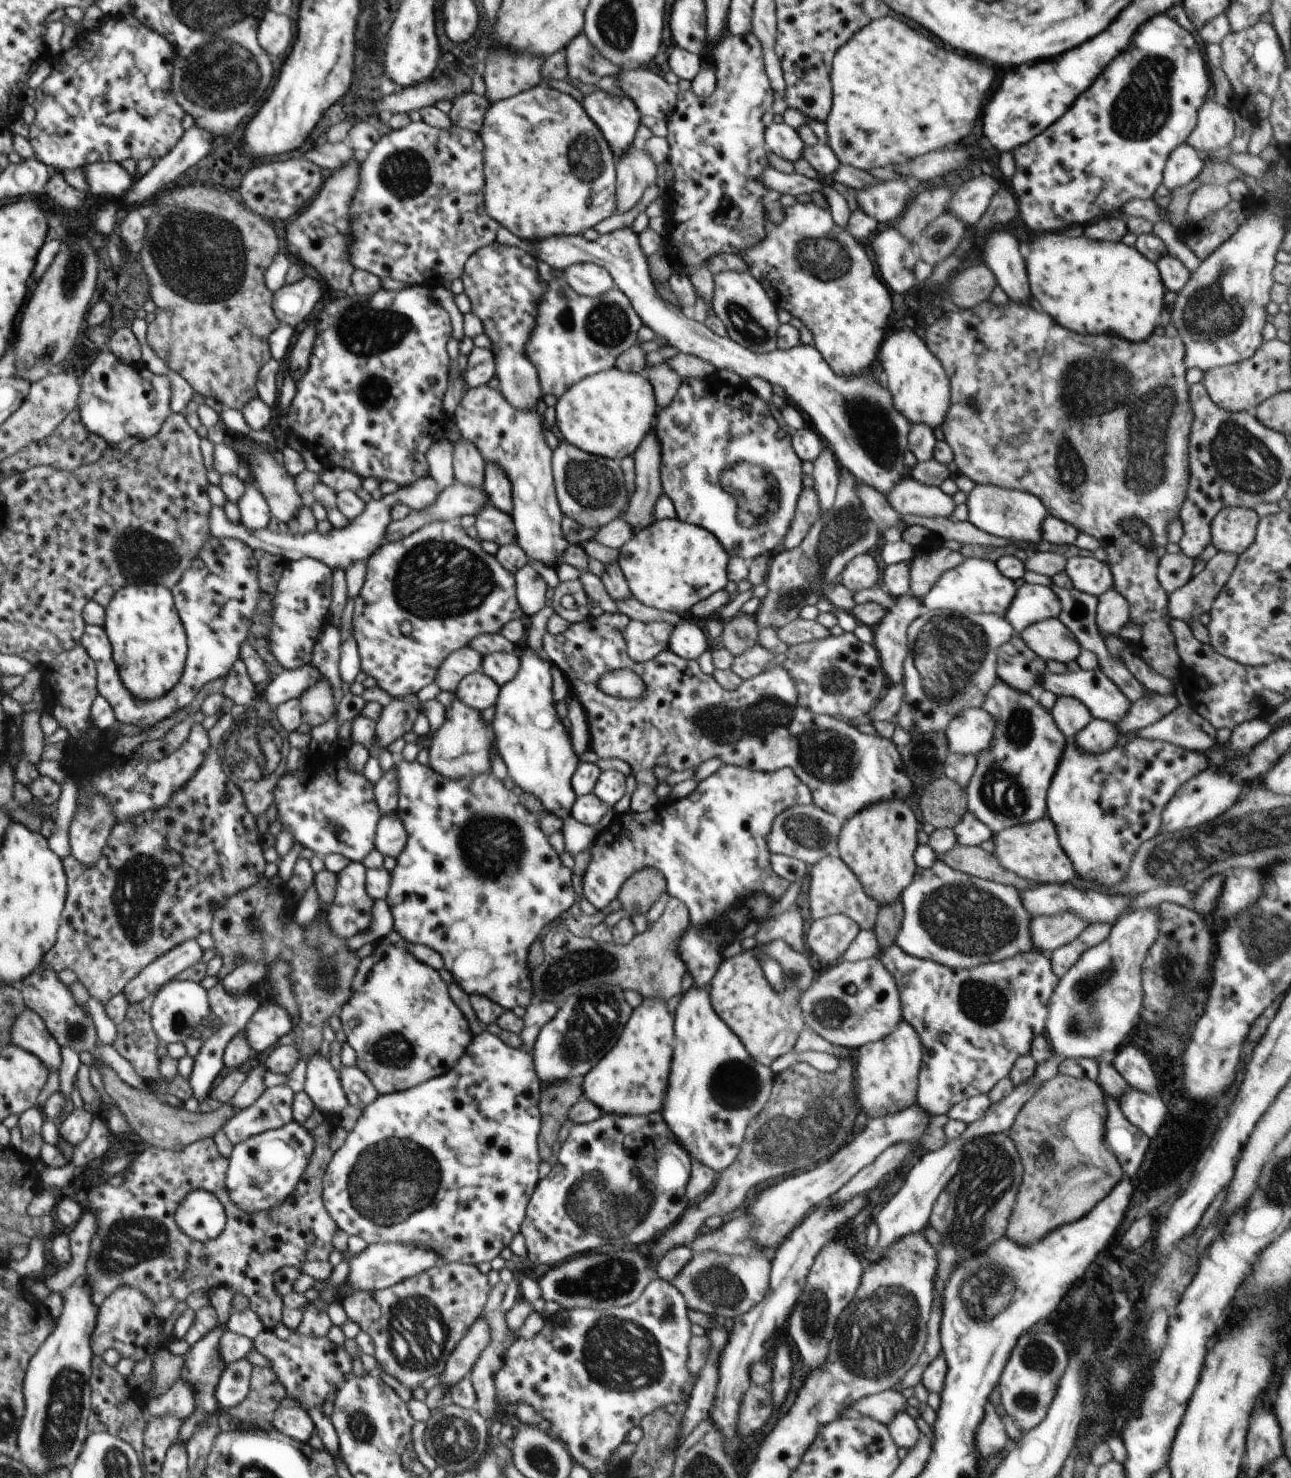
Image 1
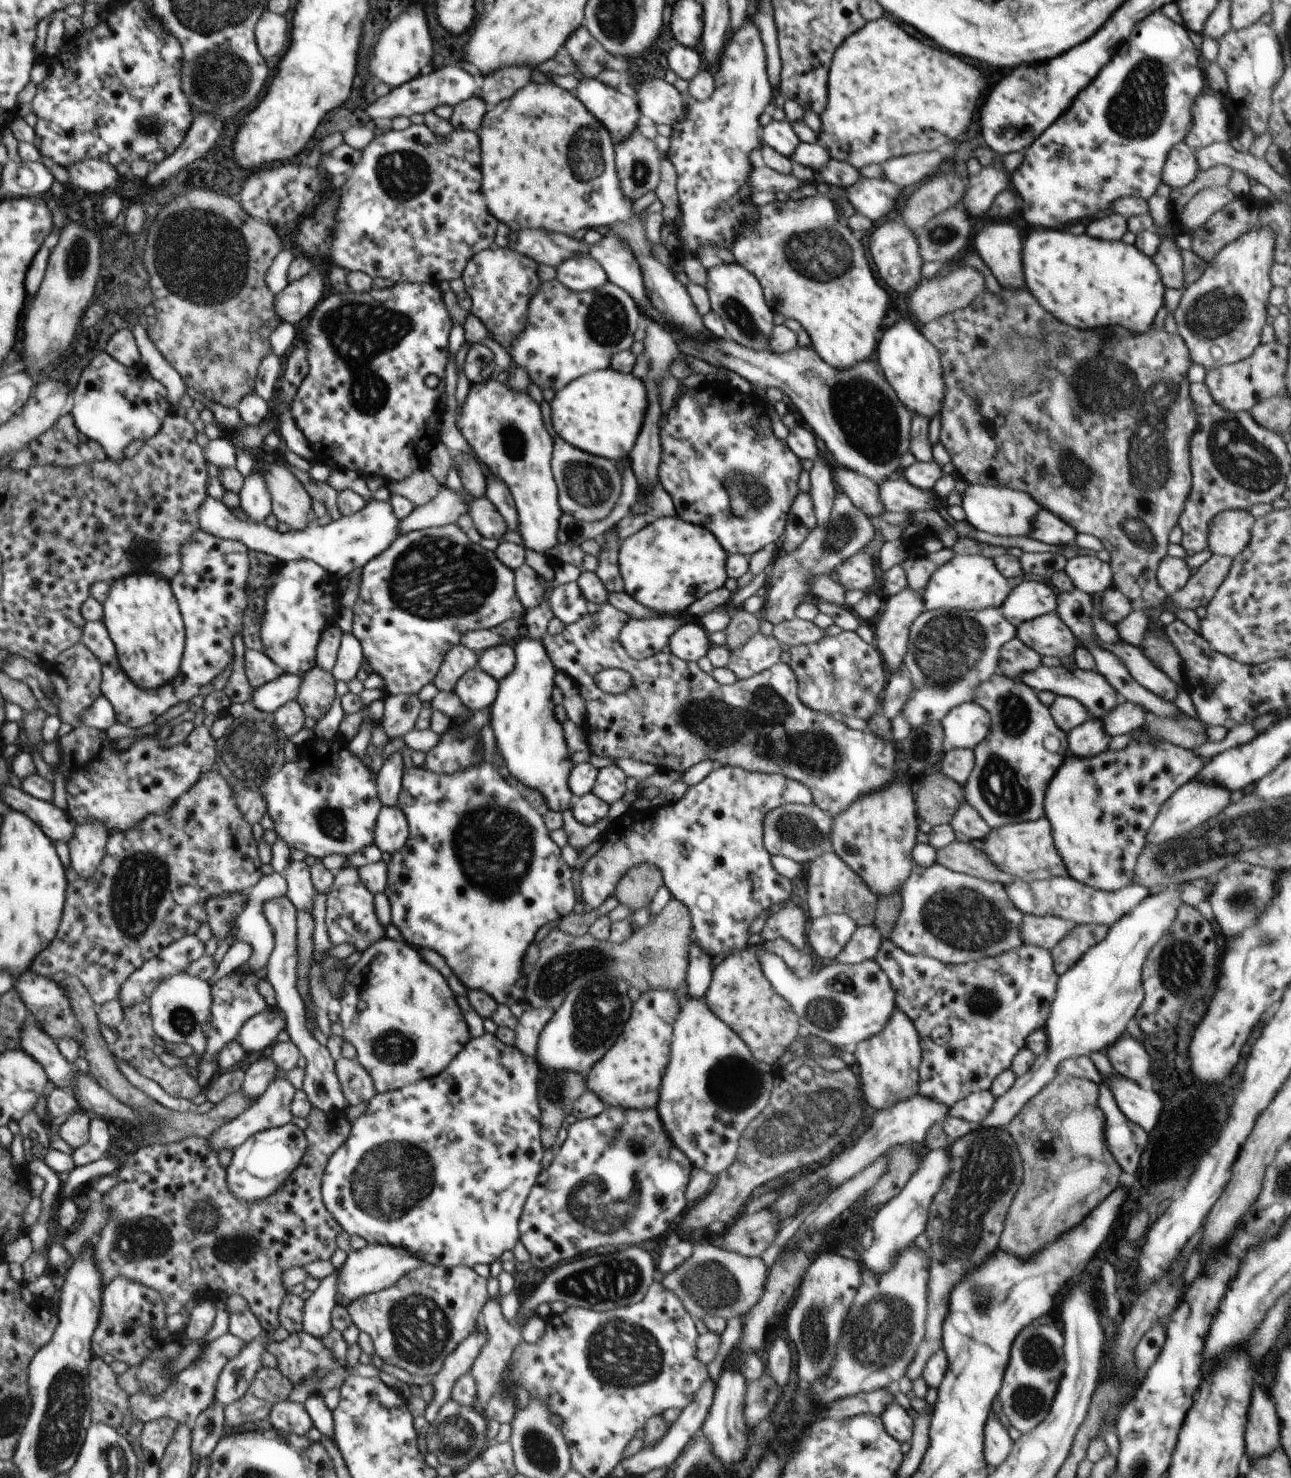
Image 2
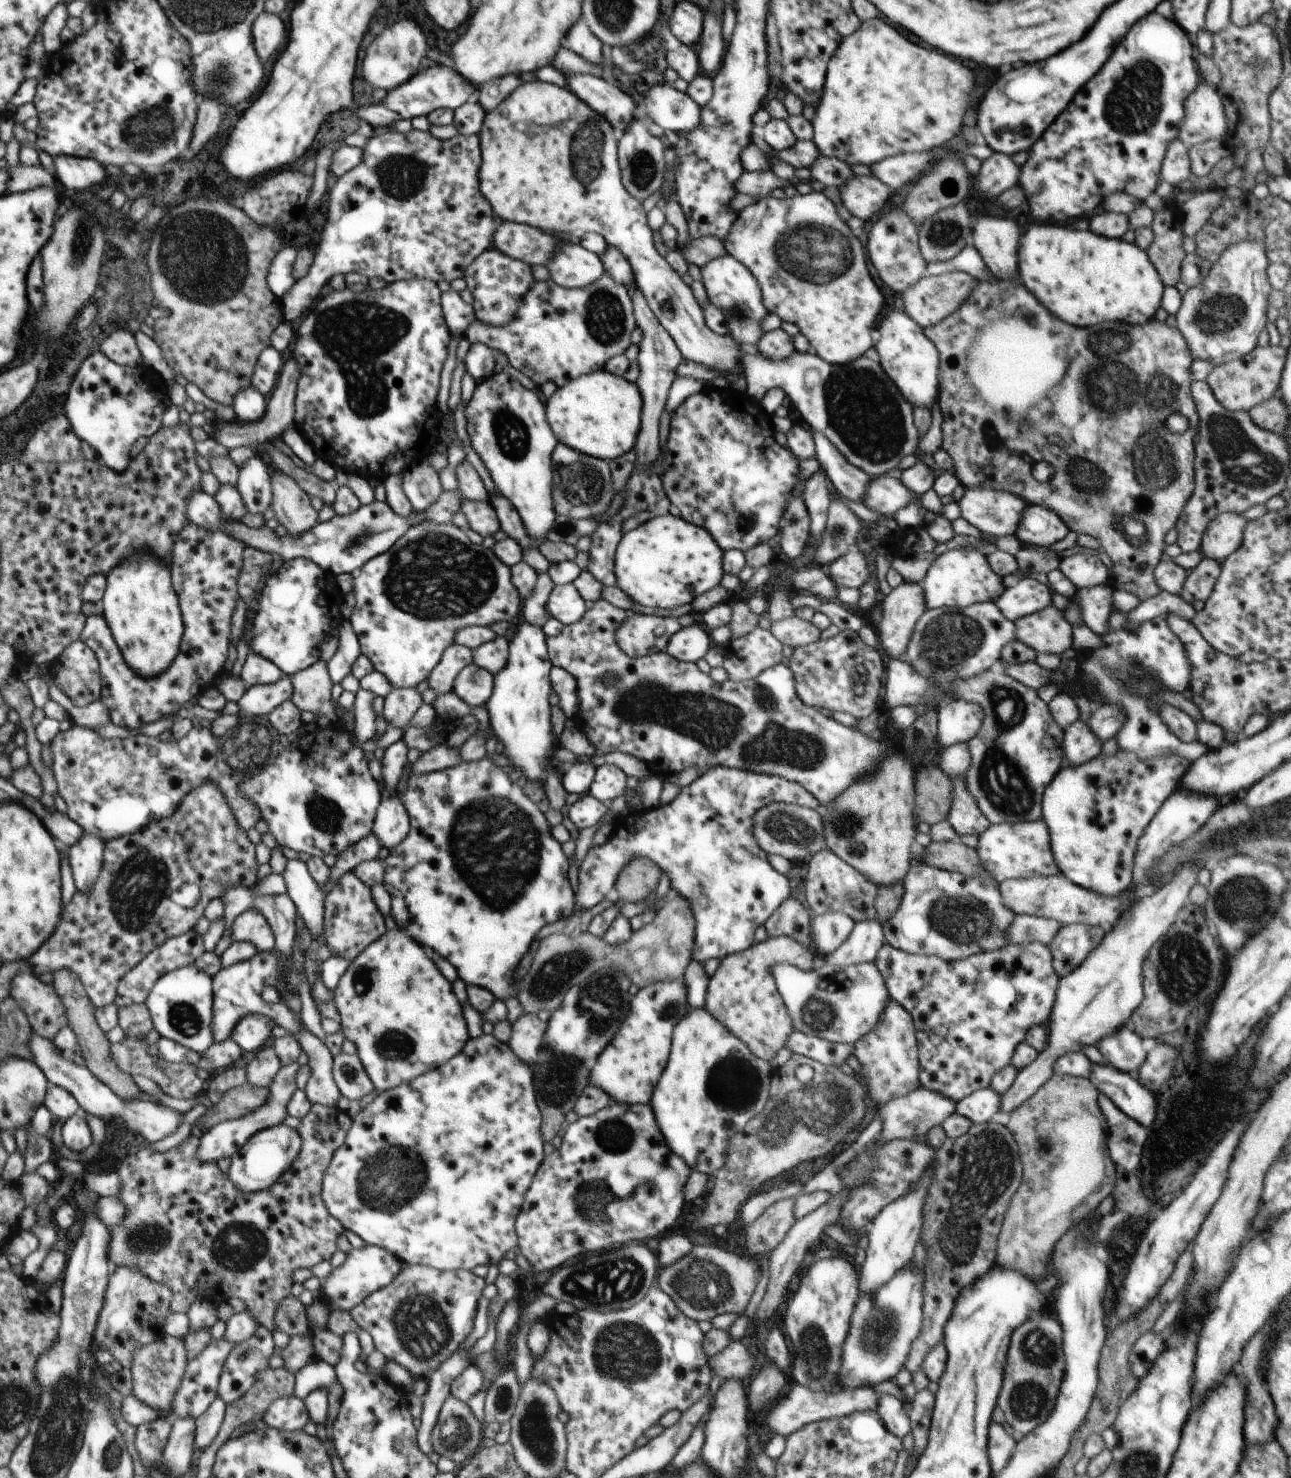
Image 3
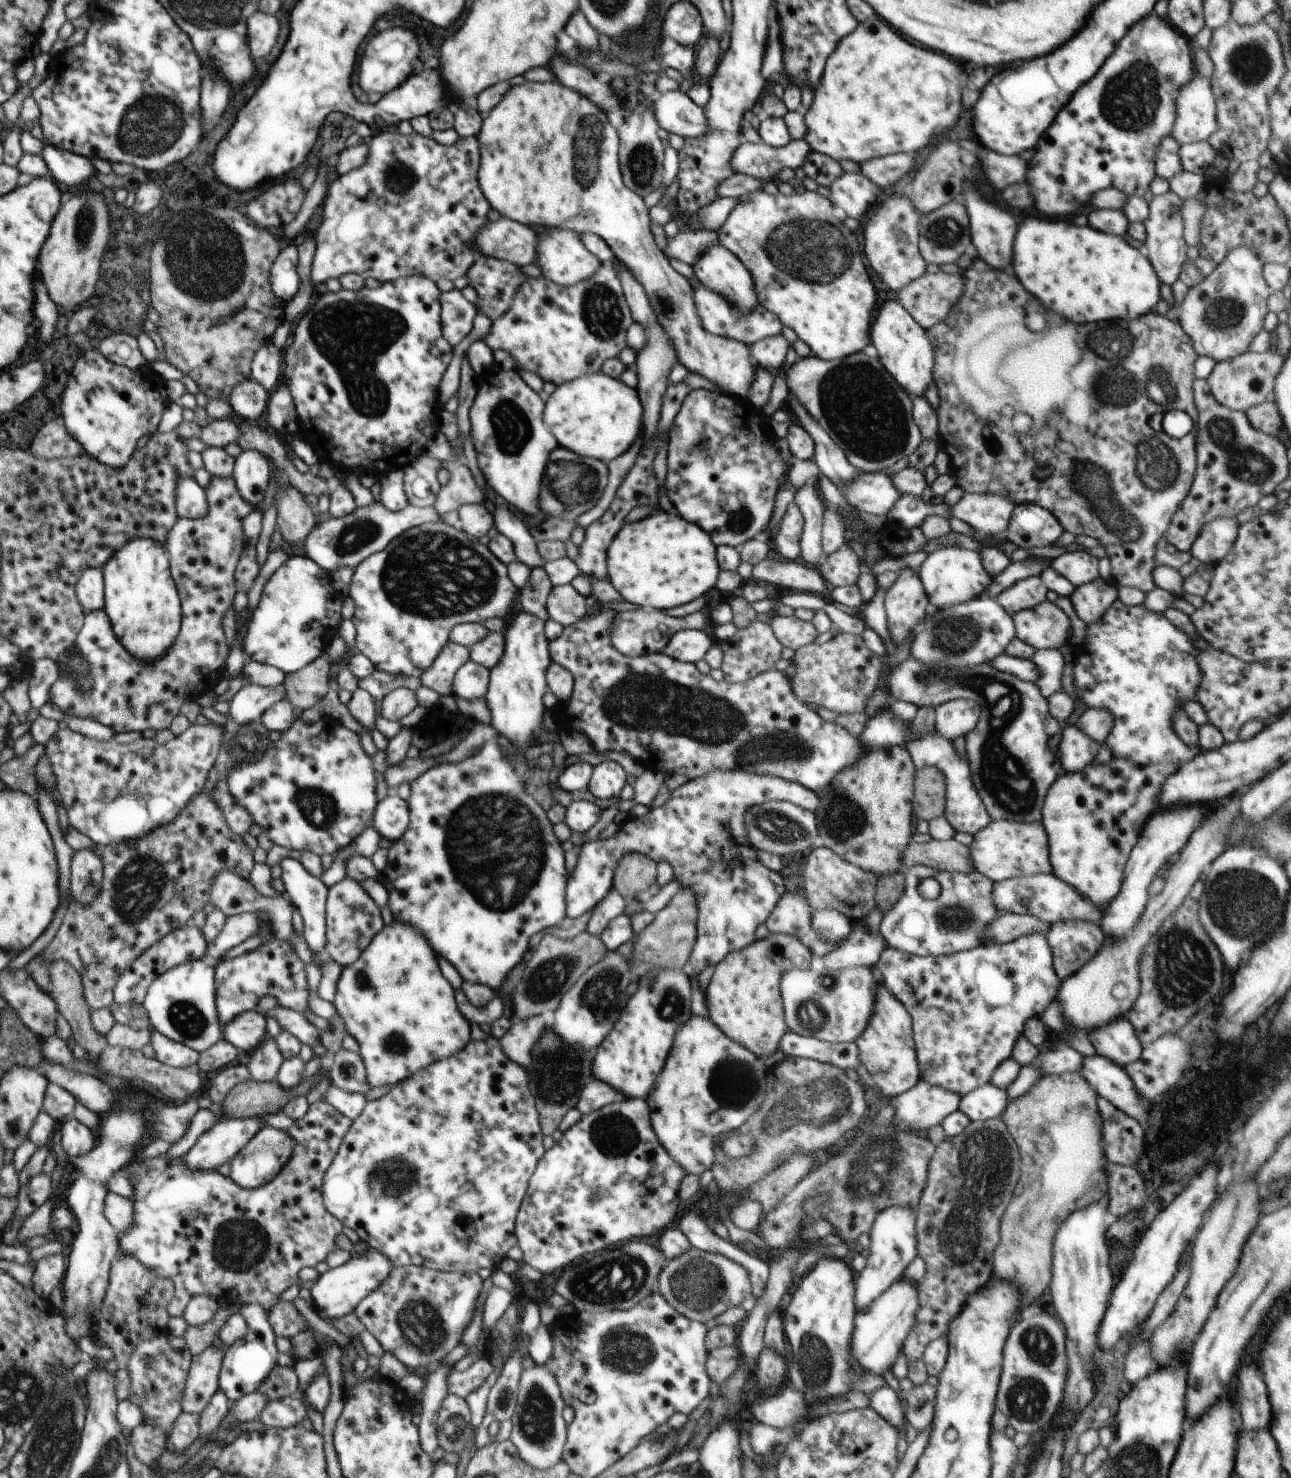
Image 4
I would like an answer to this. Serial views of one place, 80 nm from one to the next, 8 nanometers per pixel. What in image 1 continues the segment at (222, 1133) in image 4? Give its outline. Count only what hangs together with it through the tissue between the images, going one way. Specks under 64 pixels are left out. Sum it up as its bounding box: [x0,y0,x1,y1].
[223,1085,295,1144]

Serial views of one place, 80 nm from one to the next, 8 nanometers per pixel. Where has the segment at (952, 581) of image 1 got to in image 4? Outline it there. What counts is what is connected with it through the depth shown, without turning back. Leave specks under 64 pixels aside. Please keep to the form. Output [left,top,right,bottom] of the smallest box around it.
[918,547,993,610]

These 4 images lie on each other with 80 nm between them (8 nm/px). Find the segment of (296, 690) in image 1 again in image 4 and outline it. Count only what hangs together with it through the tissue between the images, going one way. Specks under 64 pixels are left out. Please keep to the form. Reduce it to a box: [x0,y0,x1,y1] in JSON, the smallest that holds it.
[229,683,287,726]

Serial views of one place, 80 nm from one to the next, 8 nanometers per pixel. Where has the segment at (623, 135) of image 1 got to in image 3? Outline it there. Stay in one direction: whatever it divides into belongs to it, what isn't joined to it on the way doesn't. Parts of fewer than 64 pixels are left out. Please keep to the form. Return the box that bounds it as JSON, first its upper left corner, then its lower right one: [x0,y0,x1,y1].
[566,74,636,133]

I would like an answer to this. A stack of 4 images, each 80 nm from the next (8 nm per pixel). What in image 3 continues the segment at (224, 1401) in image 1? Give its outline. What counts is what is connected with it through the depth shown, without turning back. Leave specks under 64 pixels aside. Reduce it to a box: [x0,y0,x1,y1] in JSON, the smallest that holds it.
[217,1324,276,1405]

